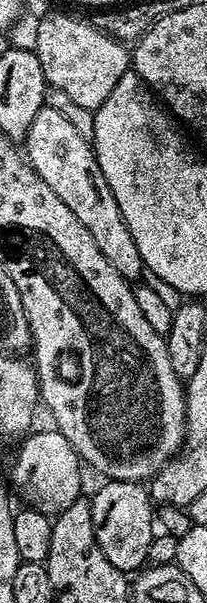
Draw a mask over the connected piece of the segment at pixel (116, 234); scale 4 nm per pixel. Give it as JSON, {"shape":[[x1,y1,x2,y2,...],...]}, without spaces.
{"shape":[[44,105,34,116,34,124,30,124,28,134,22,139,23,149,26,151,28,163,54,188,58,200,78,216,82,228,94,236,94,244,114,264,114,268,129,280,141,277,144,261,140,259,138,244,134,244,134,236,126,228,126,220,122,220,122,212,118,208,118,200,114,200,114,192,110,192,110,184,106,184,106,176,102,176,102,168,96,163,96,152,92,143,62,112]]}

